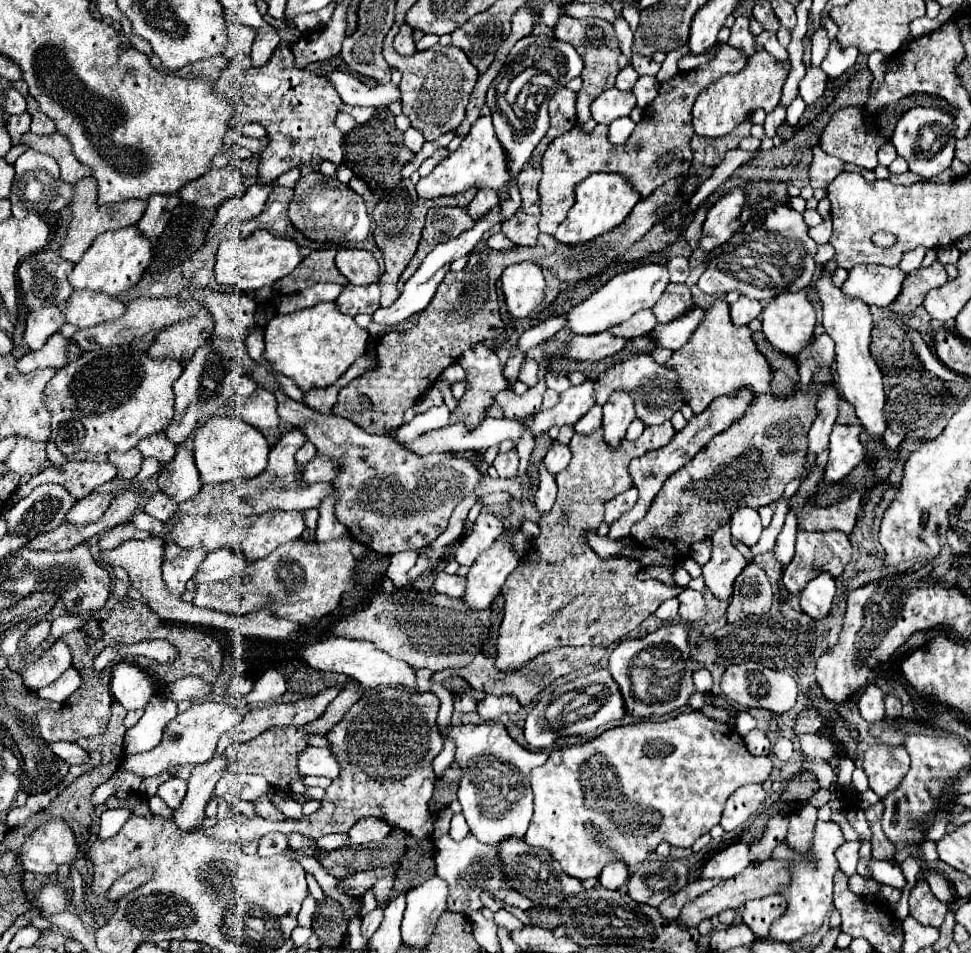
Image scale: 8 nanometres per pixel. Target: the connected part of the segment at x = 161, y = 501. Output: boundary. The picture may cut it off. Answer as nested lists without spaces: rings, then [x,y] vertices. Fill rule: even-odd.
[[[163,491],[153,493],[153,495],[149,497],[147,505],[145,505],[145,513],[153,515],[155,519],[159,519],[159,521],[163,521],[163,523],[175,513],[175,509],[177,509],[177,503],[171,501],[169,497],[165,497]]]

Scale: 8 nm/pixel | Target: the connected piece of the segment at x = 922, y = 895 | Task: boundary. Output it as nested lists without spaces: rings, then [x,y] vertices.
[[[919,879],[909,893],[909,915],[913,919],[917,919],[921,925],[941,927],[947,911],[949,911],[949,907],[935,899],[927,881]]]

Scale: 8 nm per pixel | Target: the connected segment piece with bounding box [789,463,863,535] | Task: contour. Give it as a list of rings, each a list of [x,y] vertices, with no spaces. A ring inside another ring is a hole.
[[[813,463],[811,474],[802,482],[793,499],[789,501],[789,511],[797,515],[797,529],[805,529],[805,531],[839,529],[849,535],[855,527],[861,509],[862,493],[855,491],[851,494],[851,499],[845,499],[829,507],[810,505],[809,501],[805,500],[810,494],[815,493],[811,491],[817,490],[821,481],[823,481],[823,469],[819,469],[817,463]]]

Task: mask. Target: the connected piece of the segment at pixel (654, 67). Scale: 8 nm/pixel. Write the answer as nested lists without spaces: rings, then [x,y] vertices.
[[[633,53],[633,57],[631,57],[631,65],[633,65],[633,69],[639,73],[639,75],[657,75],[657,71],[661,69],[661,65],[659,63],[655,63],[651,57],[639,57],[639,55],[635,55]]]

